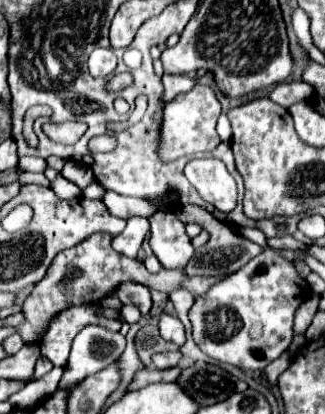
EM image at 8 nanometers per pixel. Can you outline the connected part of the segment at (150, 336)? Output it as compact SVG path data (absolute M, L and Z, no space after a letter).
M143 326L137 336L135 336L135 350L137 350L137 356L139 360L145 364L145 366L151 366L151 356L157 354L157 352L167 352L178 350L179 347L175 344L169 344L165 342L161 336L159 336L159 328L157 326Z

